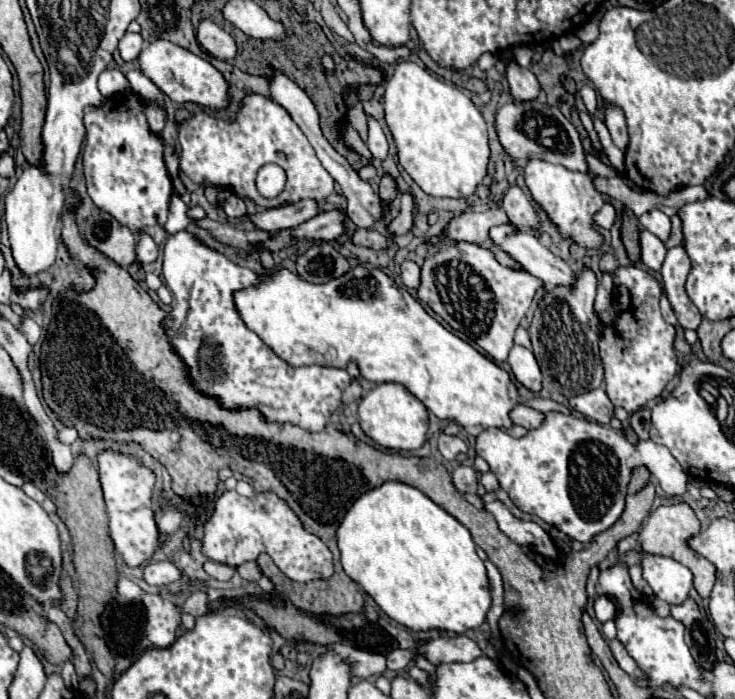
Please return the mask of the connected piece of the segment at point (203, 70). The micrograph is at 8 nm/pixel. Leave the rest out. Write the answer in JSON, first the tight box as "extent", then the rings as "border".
{"extent":[138,40,228,108],"border":[[[156,40],[150,46],[146,46],[138,56],[140,70],[176,104],[194,102],[204,108],[224,108],[228,104],[226,100],[226,80],[224,76],[206,60],[200,56],[168,42],[168,40]]]}

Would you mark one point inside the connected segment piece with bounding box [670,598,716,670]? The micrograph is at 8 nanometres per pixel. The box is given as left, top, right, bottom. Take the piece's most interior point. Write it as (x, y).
(699, 631)

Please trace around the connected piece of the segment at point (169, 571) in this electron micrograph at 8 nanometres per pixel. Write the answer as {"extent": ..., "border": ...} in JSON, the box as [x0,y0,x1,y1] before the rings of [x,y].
{"extent":[142,560,180,586],"border":[[[160,560],[160,562],[148,562],[142,570],[142,578],[150,584],[150,586],[168,586],[176,580],[180,580],[180,570],[168,562],[168,560]]]}

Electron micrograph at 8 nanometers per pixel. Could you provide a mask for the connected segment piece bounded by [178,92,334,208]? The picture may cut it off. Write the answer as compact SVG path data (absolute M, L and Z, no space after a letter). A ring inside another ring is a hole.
M246 94L242 108L236 110L234 118L220 120L208 112L192 112L188 120L180 122L180 172L194 184L204 186L226 186L242 198L250 198L256 206L278 208L294 204L304 198L322 202L334 192L334 178L316 158L308 138L290 118L290 114L272 98L262 94ZM264 164L278 164L286 170L288 182L280 196L264 198L256 190L256 172Z

